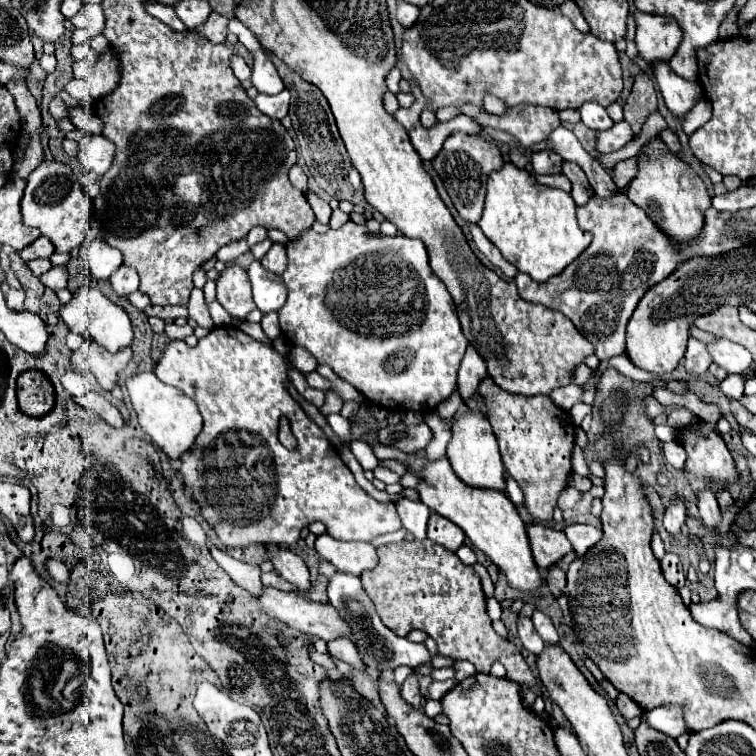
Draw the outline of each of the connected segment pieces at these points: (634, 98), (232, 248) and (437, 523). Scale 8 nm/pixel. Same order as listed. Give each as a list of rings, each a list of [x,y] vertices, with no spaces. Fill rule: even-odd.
[[[640,71],[636,75],[632,93],[624,105],[624,119],[634,129],[634,137],[638,137],[638,133],[642,133],[642,125],[646,123],[648,113],[654,113],[654,111],[658,111],[654,83],[646,73]]]
[[[242,239],[242,241],[236,241],[236,243],[230,243],[230,245],[226,245],[226,247],[222,247],[218,253],[216,253],[216,257],[220,259],[220,261],[224,261],[224,263],[232,263],[238,255],[242,255],[246,249],[250,249],[248,245],[246,245],[246,239]]]
[[[432,513],[430,515],[430,521],[428,521],[428,537],[432,541],[444,545],[450,551],[456,551],[464,543],[464,539],[466,539],[466,535],[462,533],[462,529],[458,529],[454,523],[450,523],[448,519],[444,519],[438,513]]]

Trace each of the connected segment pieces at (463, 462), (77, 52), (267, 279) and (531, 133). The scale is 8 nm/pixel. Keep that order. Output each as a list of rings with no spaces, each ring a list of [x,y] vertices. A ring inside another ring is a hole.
[[[478,409],[464,411],[462,415],[454,417],[452,439],[448,443],[446,455],[448,455],[456,475],[464,483],[478,487],[478,489],[496,489],[496,491],[506,489],[506,471],[502,465],[498,443],[496,443],[496,437],[492,433],[492,427],[490,427],[490,423],[482,411],[478,411]]]
[[[83,43],[72,46],[73,79],[82,79],[90,87],[90,100],[99,100],[106,97],[106,93],[112,93],[118,85],[118,57],[114,57],[112,49],[106,49],[104,53],[97,54],[89,44]],[[86,61],[90,67],[82,77],[74,75],[74,65]]]
[[[252,261],[248,267],[254,303],[262,313],[278,311],[286,303],[286,285],[282,285],[282,277],[266,271],[260,261]]]
[[[462,105],[460,111],[476,119],[482,127],[494,127],[512,133],[524,149],[532,149],[532,145],[544,141],[560,125],[558,111],[536,105],[508,107],[504,115],[490,115],[478,105]]]

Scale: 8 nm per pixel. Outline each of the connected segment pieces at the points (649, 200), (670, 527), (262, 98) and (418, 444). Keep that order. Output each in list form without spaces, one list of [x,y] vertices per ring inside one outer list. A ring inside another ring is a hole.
[[[654,137],[654,141],[644,145],[642,153],[638,153],[638,173],[630,181],[626,195],[630,201],[642,207],[648,217],[676,243],[692,241],[702,233],[704,211],[710,207],[706,185],[688,163],[684,163],[666,147],[660,137]]]
[[[682,497],[674,499],[674,503],[664,513],[664,529],[670,535],[678,535],[682,525],[684,525],[684,521],[686,521],[686,513],[688,513],[688,509],[684,505],[684,499]]]
[[[284,89],[280,91],[278,95],[266,95],[266,93],[258,93],[256,95],[256,107],[272,117],[272,119],[282,119],[286,113],[288,113],[288,107],[290,107],[290,91]]]
[[[416,423],[412,427],[408,427],[408,435],[400,435],[398,439],[392,441],[394,447],[398,447],[404,453],[416,453],[426,449],[426,445],[432,441],[432,429],[426,423]]]

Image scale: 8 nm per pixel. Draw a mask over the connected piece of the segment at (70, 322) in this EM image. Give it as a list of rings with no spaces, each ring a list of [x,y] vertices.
[[[84,287],[84,289],[76,291],[72,301],[60,309],[60,315],[62,315],[64,323],[70,327],[70,331],[76,331],[84,337],[90,335],[98,345],[106,347],[110,353],[130,347],[130,343],[134,339],[132,325],[130,325],[126,311],[122,307],[114,305],[106,295],[102,295],[98,289],[92,289],[92,287]]]

